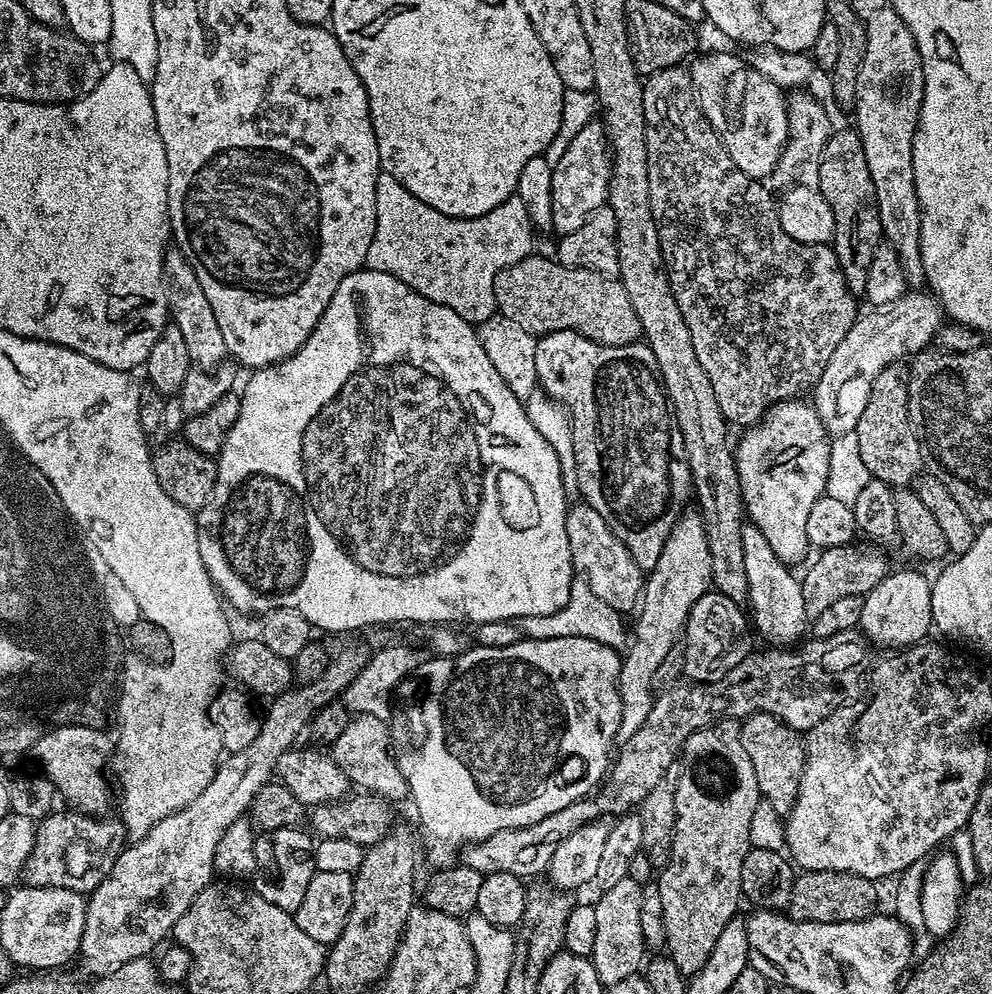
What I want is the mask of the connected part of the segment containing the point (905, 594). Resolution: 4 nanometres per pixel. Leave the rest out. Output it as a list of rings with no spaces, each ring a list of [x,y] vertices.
[[[889,571],[874,590],[864,597],[859,631],[868,637],[873,645],[888,648],[884,650],[903,650],[919,644],[932,628],[932,586],[929,577],[920,572]]]

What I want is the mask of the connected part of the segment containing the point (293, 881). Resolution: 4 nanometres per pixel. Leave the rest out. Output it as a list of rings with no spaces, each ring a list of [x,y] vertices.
[[[300,826],[279,828],[257,835],[257,866],[255,875],[250,880],[251,887],[259,896],[266,898],[266,902],[274,902],[274,906],[293,914],[298,906],[302,906],[302,898],[306,898],[306,886],[310,886],[310,878],[317,873],[313,837],[302,829]]]

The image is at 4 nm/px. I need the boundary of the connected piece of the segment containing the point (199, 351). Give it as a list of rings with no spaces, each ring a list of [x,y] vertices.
[[[175,246],[169,247],[164,253],[164,293],[171,323],[176,324],[178,330],[182,330],[182,338],[186,342],[186,350],[193,365],[200,370],[211,370],[223,364],[228,351],[226,342],[222,342],[222,330],[218,330],[214,309],[198,282],[198,274],[194,274],[190,262],[186,262],[180,249]]]

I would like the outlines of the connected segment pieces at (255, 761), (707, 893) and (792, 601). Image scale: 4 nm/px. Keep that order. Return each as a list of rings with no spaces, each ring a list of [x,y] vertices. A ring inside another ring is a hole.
[[[348,648],[345,650],[345,652],[338,653],[337,656],[335,653],[335,655],[329,659],[324,673],[322,673],[322,675],[320,675],[320,677],[317,678],[314,682],[297,685],[296,687],[293,687],[284,693],[279,694],[279,696],[273,697],[269,703],[271,705],[269,706],[267,712],[265,710],[263,713],[260,723],[260,730],[256,735],[255,740],[250,742],[250,744],[244,748],[243,752],[228,752],[227,755],[225,755],[223,759],[219,761],[214,778],[206,786],[206,790],[202,790],[202,794],[198,794],[198,798],[194,798],[194,802],[190,802],[182,810],[178,810],[174,814],[170,814],[166,818],[159,820],[158,823],[155,824],[155,826],[153,826],[153,828],[150,829],[141,840],[129,843],[127,847],[125,847],[124,851],[118,854],[118,858],[114,862],[114,866],[110,870],[108,877],[103,880],[103,882],[100,883],[94,891],[92,891],[86,900],[88,909],[86,910],[86,922],[84,923],[84,929],[82,930],[82,938],[80,939],[80,950],[78,956],[81,961],[84,959],[84,964],[89,968],[90,971],[96,972],[92,974],[115,973],[116,969],[126,963],[127,960],[135,960],[137,957],[147,957],[149,955],[148,951],[150,951],[151,948],[155,946],[155,944],[161,943],[160,945],[163,945],[165,943],[164,935],[167,937],[169,933],[171,933],[172,928],[178,922],[178,918],[182,918],[182,914],[186,914],[186,910],[190,906],[190,902],[194,902],[194,898],[201,892],[201,890],[204,889],[205,886],[207,886],[207,884],[213,883],[214,852],[215,846],[218,845],[219,839],[222,838],[224,832],[226,832],[227,828],[230,827],[231,824],[235,824],[236,821],[239,821],[241,817],[247,813],[248,806],[252,803],[254,794],[258,792],[261,786],[263,784],[269,783],[269,781],[273,779],[278,758],[283,754],[283,752],[289,751],[297,743],[296,738],[299,736],[300,730],[303,727],[305,729],[311,723],[312,717],[315,715],[317,710],[319,710],[322,706],[333,703],[337,697],[344,693],[346,686],[350,686],[350,682],[360,672],[361,668],[364,667],[365,663],[365,653],[360,653],[356,648]]]
[[[718,720],[716,723],[690,734],[678,757],[676,789],[674,790],[674,838],[668,863],[658,876],[662,894],[662,910],[666,926],[666,952],[674,966],[682,970],[685,978],[691,978],[706,966],[718,934],[737,915],[736,907],[742,904],[740,879],[742,858],[746,858],[750,842],[750,817],[754,806],[762,799],[758,790],[758,778],[754,778],[754,766],[750,754],[742,742],[740,724],[735,720]]]
[[[750,522],[745,523],[742,530],[742,552],[745,555],[748,606],[755,631],[758,634],[760,632],[767,639],[765,641],[774,646],[797,643],[807,633],[810,624],[806,606],[803,605],[799,577],[792,574],[793,569],[778,558],[766,536]]]

